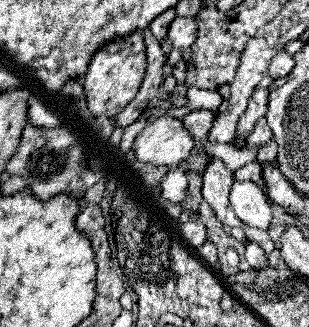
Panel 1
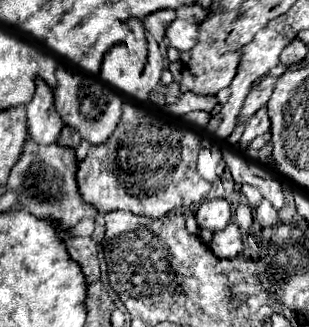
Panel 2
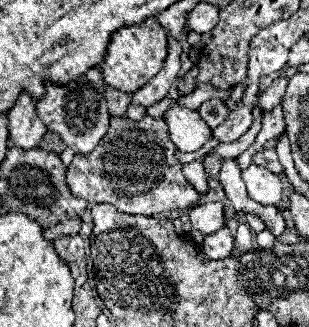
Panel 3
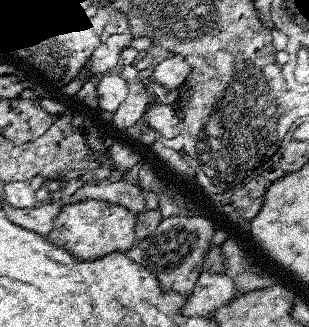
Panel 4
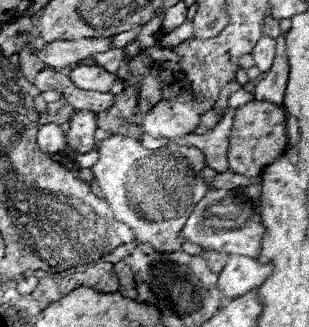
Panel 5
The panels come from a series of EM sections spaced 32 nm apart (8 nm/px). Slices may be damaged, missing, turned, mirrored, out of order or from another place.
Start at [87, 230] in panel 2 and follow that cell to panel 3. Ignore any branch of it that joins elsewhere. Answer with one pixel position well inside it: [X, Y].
[68, 228]

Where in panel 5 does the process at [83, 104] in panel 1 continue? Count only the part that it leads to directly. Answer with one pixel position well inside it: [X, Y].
[226, 220]

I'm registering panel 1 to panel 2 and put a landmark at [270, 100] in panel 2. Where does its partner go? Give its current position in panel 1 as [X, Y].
[268, 110]

